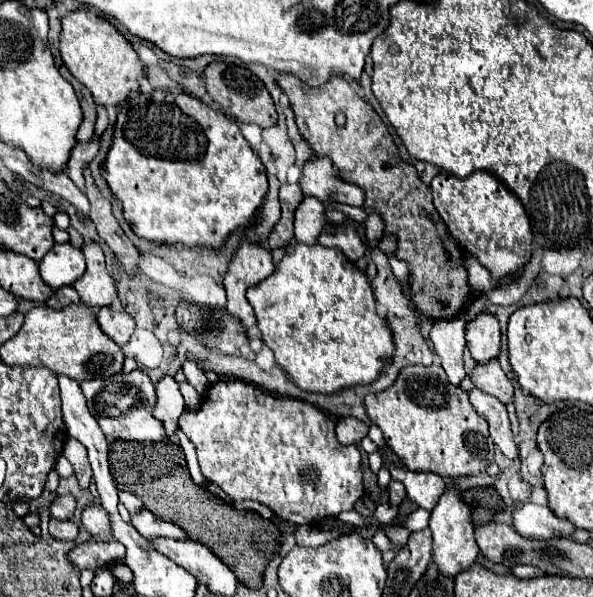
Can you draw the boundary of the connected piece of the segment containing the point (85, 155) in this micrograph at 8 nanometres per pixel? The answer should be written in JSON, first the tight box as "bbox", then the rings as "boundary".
{"bbox":[68,140,100,192],"boundary":[[[94,140],[90,144],[76,144],[72,150],[72,158],[68,162],[68,176],[82,192],[86,192],[82,168],[84,168],[84,164],[88,164],[98,154],[98,148],[100,148],[100,142]]]}

